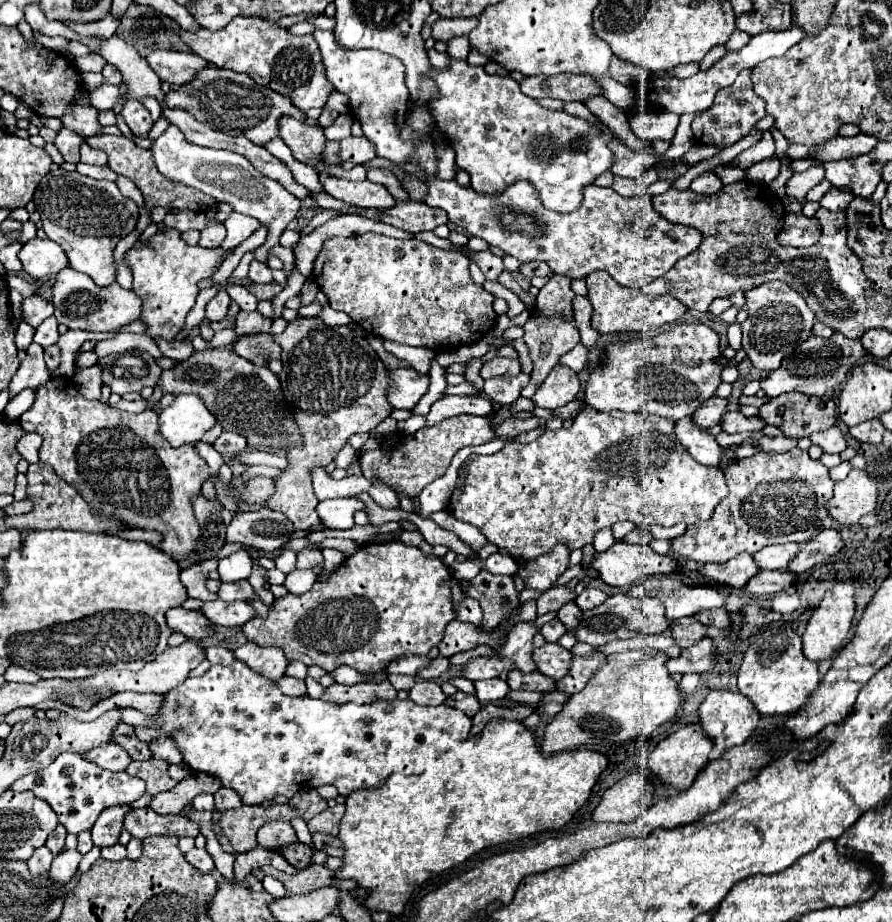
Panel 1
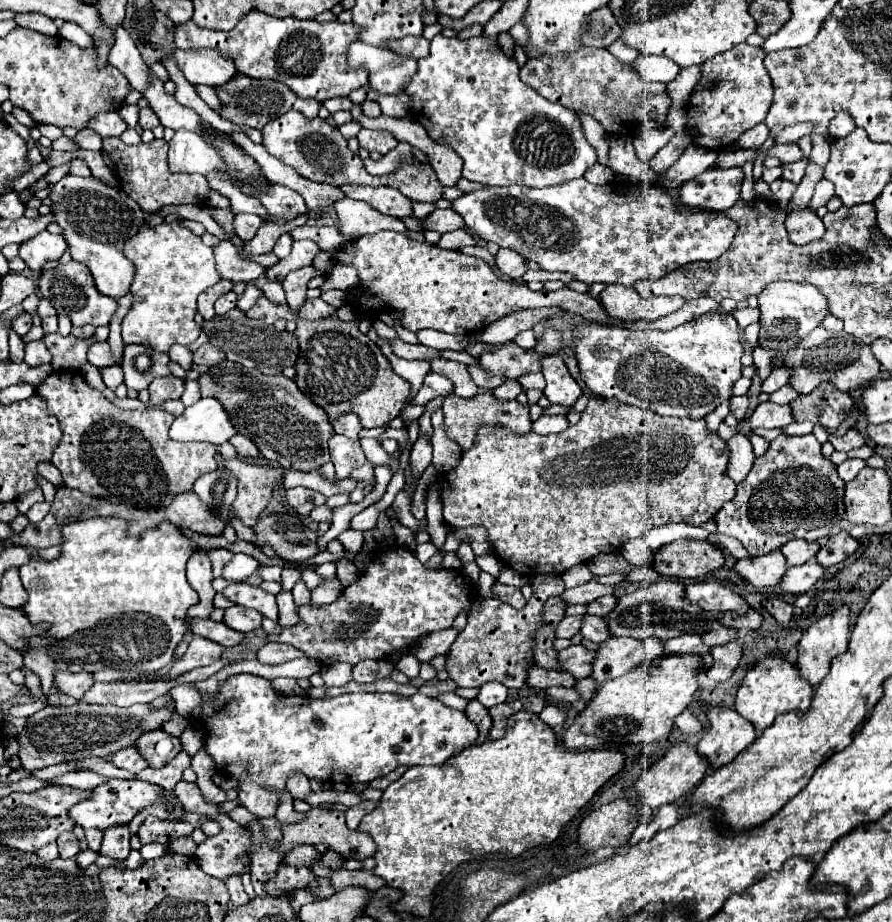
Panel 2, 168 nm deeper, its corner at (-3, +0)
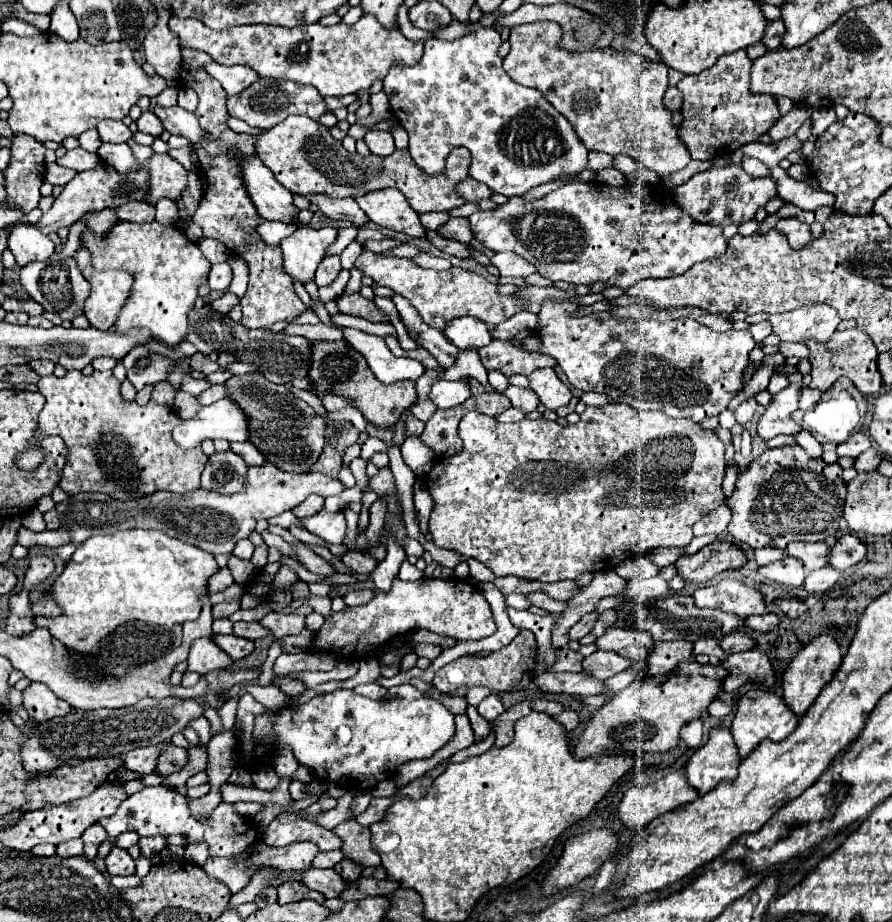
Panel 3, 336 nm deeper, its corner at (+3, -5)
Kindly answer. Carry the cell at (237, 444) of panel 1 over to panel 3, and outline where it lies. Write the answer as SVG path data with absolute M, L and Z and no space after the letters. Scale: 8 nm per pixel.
M245 441L245 443L233 443L231 449L237 455L241 455L247 461L247 465L263 465L265 463L265 457L261 455L261 451L253 443L249 443L249 441Z

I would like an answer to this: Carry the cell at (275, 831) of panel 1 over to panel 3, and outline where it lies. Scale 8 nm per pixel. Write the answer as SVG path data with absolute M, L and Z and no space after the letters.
M315 867L303 871L303 885L323 893L325 897L339 897L349 887L349 883L333 869L315 869Z

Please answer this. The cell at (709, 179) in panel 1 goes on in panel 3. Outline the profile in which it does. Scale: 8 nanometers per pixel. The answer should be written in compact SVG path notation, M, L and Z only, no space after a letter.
M727 165L721 169L709 169L693 175L687 183L679 185L673 191L673 197L675 203L699 223L725 227L729 223L741 225L745 221L751 221L757 209L765 207L769 199L777 197L777 185L773 177L751 177L743 171L741 165Z

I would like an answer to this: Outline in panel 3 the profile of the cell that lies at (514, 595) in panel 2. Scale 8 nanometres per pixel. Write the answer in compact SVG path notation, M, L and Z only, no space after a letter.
M511 593L505 597L505 603L513 609L529 609L531 607L531 601L527 599L527 595L517 595L517 593Z

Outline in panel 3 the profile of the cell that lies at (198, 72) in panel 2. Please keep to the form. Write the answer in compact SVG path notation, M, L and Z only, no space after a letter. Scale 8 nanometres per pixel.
M211 61L211 63L205 65L205 69L209 71L209 75L213 75L223 85L227 95L237 95L245 87L249 87L251 83L255 83L259 79L259 75L247 65L225 67L225 65L219 65L219 63Z

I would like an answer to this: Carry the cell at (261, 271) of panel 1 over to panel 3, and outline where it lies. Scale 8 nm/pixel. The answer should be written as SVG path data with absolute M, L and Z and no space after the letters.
M217 263L217 265L213 265L213 269L209 273L209 285L211 285L211 289L227 291L229 283L231 283L231 267L229 267L229 263Z

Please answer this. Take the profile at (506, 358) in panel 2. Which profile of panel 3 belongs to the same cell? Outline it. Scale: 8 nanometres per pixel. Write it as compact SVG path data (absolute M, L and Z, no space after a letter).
M499 339L481 347L479 355L481 355L485 369L499 369L507 377L513 373L531 375L535 369L557 365L553 357L547 357L541 353L531 353L521 347L515 347L511 341L499 341Z

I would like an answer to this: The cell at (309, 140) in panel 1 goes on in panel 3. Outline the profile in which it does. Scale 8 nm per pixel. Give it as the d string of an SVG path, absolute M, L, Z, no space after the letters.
M291 115L277 127L271 127L267 133L259 135L255 147L263 165L269 167L273 175L295 195L317 193L333 199L345 199L367 195L385 187L397 187L419 215L431 211L451 211L467 203L457 193L457 185L469 177L471 153L465 147L459 147L449 155L447 167L441 175L423 175L411 161L407 149L395 149L389 157L361 157L359 153L351 153L349 157L349 151L341 145L341 141L329 135L325 125L301 115Z

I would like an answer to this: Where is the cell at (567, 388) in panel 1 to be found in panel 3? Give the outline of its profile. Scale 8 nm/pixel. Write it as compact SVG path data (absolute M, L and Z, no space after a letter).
M537 369L529 377L531 391L537 393L539 403L543 403L547 409L559 409L571 401L569 387L555 375L553 369Z

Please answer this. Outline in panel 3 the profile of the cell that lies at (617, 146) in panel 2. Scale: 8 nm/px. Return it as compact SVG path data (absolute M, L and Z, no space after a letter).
M589 153L589 163L587 163L587 169L591 171L601 171L605 167L611 167L613 163L613 157L611 155L605 155L605 153Z

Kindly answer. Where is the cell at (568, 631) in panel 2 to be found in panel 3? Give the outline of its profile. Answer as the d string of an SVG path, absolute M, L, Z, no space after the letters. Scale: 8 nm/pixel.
M593 611L593 613L587 613L585 617L581 617L581 621L577 621L577 623L569 629L569 639L581 639L581 637L585 637L587 633L591 633L597 617L599 617L599 613L595 613L595 611Z

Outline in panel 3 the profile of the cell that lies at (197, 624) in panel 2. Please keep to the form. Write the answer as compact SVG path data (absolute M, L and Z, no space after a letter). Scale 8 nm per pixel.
M213 635L213 639L215 639L215 643L219 643L221 649L223 649L229 657L233 657L233 659L245 659L245 657L251 655L253 649L255 649L253 641L241 639L241 637L237 637L237 635Z

